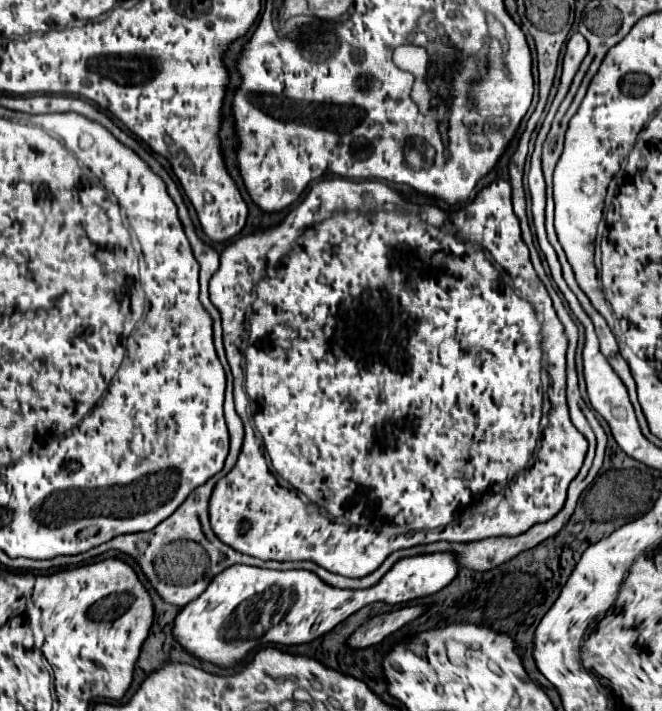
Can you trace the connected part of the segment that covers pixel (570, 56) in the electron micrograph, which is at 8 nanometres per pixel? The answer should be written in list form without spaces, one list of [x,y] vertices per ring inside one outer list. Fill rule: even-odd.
[[[574,32],[572,38],[570,38],[568,44],[566,44],[566,54],[564,54],[564,64],[562,64],[562,78],[560,78],[558,94],[556,94],[556,98],[554,98],[554,102],[552,102],[552,108],[550,108],[550,112],[547,113],[542,123],[542,128],[540,128],[540,130],[542,130],[542,140],[546,138],[546,134],[548,134],[551,128],[554,114],[556,114],[560,102],[564,100],[564,96],[566,96],[568,88],[570,88],[570,82],[572,82],[572,78],[574,78],[574,74],[576,74],[580,62],[584,60],[586,52],[588,52],[588,42],[586,42],[586,38],[582,38],[580,32]]]

